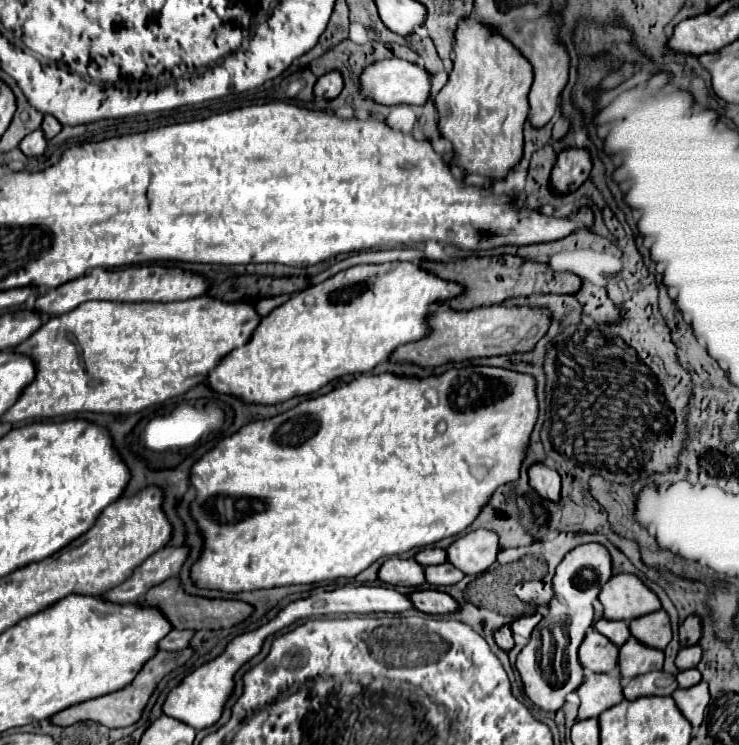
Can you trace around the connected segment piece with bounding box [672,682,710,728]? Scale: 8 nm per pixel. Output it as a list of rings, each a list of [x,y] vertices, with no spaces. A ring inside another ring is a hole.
[[[700,682],[694,688],[688,690],[676,690],[674,692],[674,702],[678,704],[678,708],[682,710],[682,714],[688,718],[688,722],[698,728],[704,720],[704,710],[710,702],[710,692],[708,692],[708,684]]]

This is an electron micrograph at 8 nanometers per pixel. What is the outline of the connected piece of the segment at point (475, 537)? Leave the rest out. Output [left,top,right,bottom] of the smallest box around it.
[446,530,500,574]

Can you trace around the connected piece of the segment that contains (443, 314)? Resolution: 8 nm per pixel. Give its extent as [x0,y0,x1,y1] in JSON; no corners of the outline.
[390,306,550,368]

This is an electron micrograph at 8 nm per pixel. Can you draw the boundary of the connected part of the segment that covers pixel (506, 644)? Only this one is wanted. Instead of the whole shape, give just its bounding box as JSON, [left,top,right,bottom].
[494,626,514,650]

